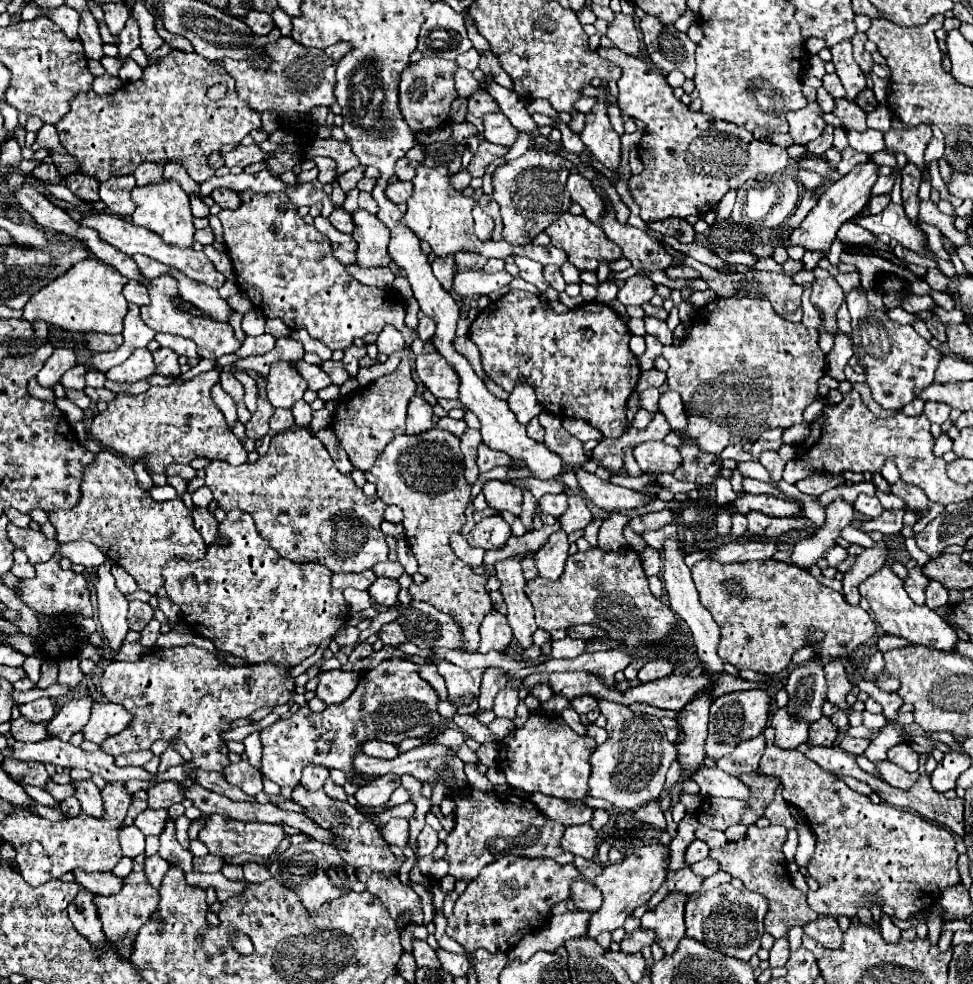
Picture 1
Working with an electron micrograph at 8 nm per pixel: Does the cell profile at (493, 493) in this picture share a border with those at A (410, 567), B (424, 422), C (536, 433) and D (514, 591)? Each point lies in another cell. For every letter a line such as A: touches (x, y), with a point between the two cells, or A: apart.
A: apart
B: apart
C: apart
D: apart

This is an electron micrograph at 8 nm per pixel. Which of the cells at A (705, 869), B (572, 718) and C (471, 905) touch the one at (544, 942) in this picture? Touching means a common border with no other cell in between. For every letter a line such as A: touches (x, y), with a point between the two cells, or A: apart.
A: apart
B: apart
C: touches (522, 938)

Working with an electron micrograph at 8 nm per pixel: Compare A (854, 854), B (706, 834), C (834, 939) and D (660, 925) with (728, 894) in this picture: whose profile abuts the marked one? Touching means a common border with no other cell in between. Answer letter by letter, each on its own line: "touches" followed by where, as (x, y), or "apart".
A: apart
B: apart
C: apart
D: touches (684, 917)

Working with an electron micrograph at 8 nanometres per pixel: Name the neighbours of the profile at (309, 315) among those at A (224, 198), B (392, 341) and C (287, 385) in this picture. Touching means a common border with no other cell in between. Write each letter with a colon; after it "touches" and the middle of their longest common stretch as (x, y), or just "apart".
A: touches (240, 202)
B: touches (397, 330)
C: apart

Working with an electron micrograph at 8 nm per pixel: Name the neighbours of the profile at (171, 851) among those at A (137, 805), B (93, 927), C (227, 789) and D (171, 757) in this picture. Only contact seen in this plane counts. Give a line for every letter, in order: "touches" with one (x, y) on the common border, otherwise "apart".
A: apart
B: apart
C: apart
D: apart

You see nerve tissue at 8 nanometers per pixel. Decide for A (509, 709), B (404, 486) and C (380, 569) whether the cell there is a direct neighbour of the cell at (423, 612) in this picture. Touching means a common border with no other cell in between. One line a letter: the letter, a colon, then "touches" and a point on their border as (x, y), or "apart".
A: apart
B: touches (444, 613)
C: apart

